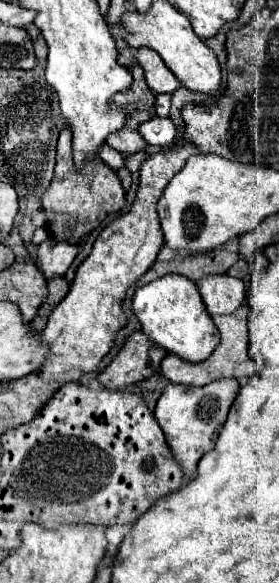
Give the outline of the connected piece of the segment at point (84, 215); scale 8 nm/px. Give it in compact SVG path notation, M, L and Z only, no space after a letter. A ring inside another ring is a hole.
M64 128L58 138L58 154L56 154L56 168L54 178L46 192L42 194L42 208L46 212L46 230L48 236L56 242L82 242L106 214L112 214L124 206L124 188L116 176L116 172L106 166L100 158L86 162L82 170L76 170L72 164L72 134L70 128Z

